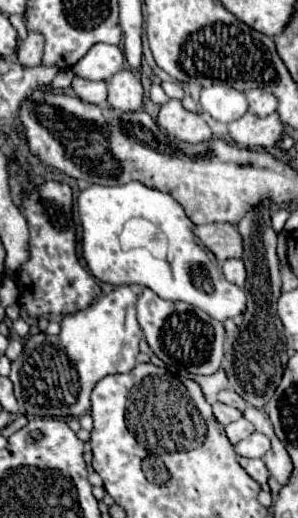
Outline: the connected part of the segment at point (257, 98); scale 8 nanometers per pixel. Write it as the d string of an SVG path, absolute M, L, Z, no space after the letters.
M249 89L245 95L249 99L249 109L259 117L271 115L277 109L277 103L279 103L277 97L273 93L267 93L265 89Z

